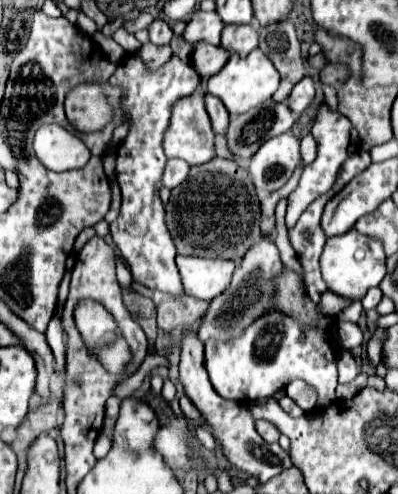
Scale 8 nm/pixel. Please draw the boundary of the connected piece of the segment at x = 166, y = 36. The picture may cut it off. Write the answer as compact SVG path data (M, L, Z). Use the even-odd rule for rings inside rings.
M156 17L154 21L152 21L152 25L148 27L148 31L150 31L150 41L152 43L156 43L156 45L164 45L164 43L170 43L170 39L172 39L172 29L170 29L170 25L164 21L164 19L160 19L160 17Z

